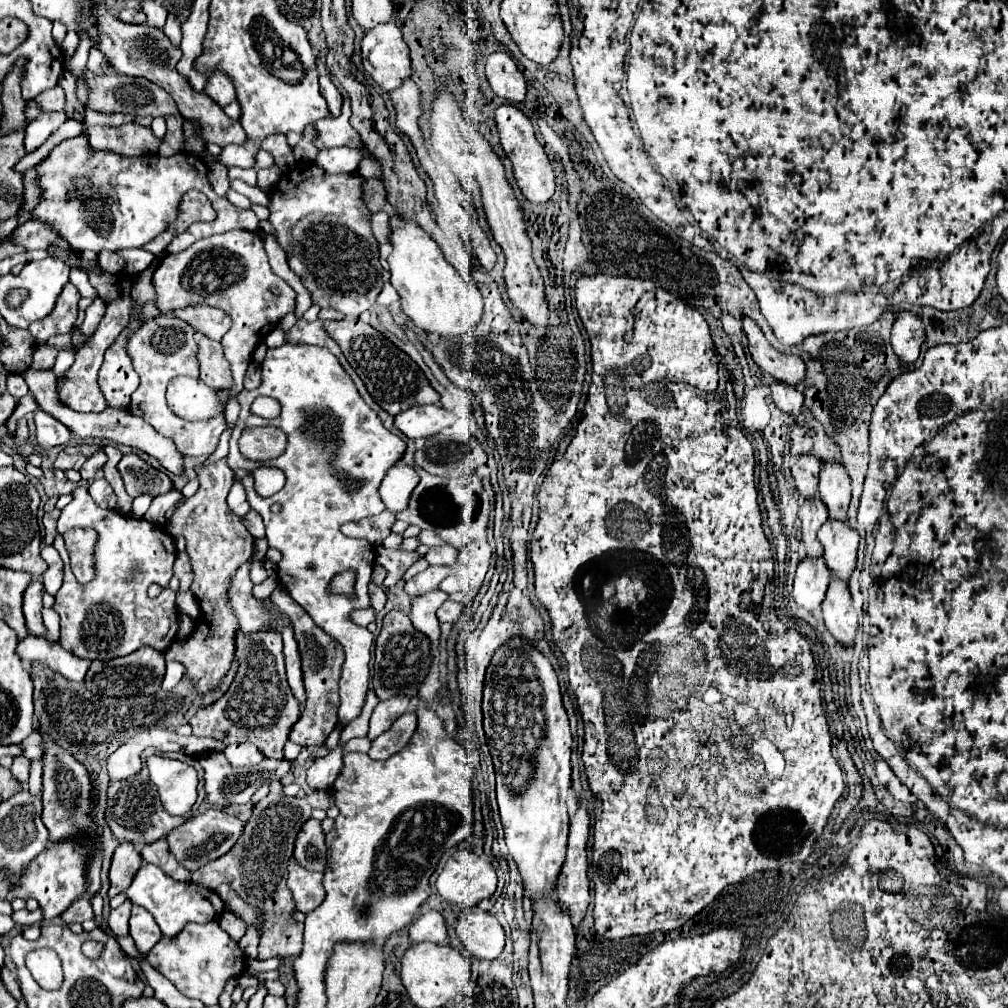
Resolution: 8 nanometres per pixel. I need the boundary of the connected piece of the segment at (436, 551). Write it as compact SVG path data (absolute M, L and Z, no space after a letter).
M436 546L426 554L426 560L430 566L454 566L456 564L458 550L452 546Z

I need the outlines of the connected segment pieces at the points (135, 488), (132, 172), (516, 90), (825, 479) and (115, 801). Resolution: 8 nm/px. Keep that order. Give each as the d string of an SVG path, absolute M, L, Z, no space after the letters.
M126 454L120 464L118 470L124 478L126 484L126 492L134 498L140 494L150 494L150 496L158 496L164 494L168 490L172 490L172 482L170 478L160 472L154 470L150 464L146 464L142 458L138 458L136 454Z
M70 138L56 146L50 156L36 166L42 198L32 218L48 222L58 230L70 244L68 250L48 248L52 258L66 260L68 254L82 250L102 252L102 250L122 250L122 248L142 248L146 242L156 238L178 218L178 206L188 190L198 190L206 194L217 213L212 222L195 222L184 234L174 238L168 252L182 252L188 244L221 234L229 230L241 229L259 231L259 219L251 209L232 206L226 198L220 198L206 176L206 162L188 152L180 152L168 158L162 156L138 156L122 158L118 154L94 150L90 154L90 144L86 138Z
M494 52L486 62L486 78L496 96L520 104L526 96L526 80L516 62L506 52Z
M824 462L820 470L820 498L828 508L830 518L846 520L850 504L850 476L842 462Z
M146 754L142 756L142 770L126 780L114 782L108 786L106 790L108 802L106 802L106 822L114 834L116 840L120 842L132 842L132 844L146 844L146 842L154 842L154 838L166 838L166 834L182 824L186 816L170 816L166 814L166 810L162 810L162 804L158 802L158 794L154 790L154 784L148 780L148 772L146 772Z

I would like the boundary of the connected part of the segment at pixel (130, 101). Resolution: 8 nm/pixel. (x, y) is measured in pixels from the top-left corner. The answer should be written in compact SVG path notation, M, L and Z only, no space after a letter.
M86 70L84 82L88 88L88 100L86 108L102 112L102 114L130 114L130 116L170 116L178 114L178 108L174 106L174 100L160 90L160 86L152 84L146 78L134 78L134 76L122 76L122 74L94 74Z

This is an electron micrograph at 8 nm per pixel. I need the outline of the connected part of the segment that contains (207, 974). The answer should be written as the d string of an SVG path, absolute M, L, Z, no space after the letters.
M188 922L176 936L162 936L160 942L148 954L150 964L164 974L186 998L196 998L206 1006L216 1006L218 996L222 994L226 982L230 978L238 978L246 970L246 958L218 922L196 924Z

